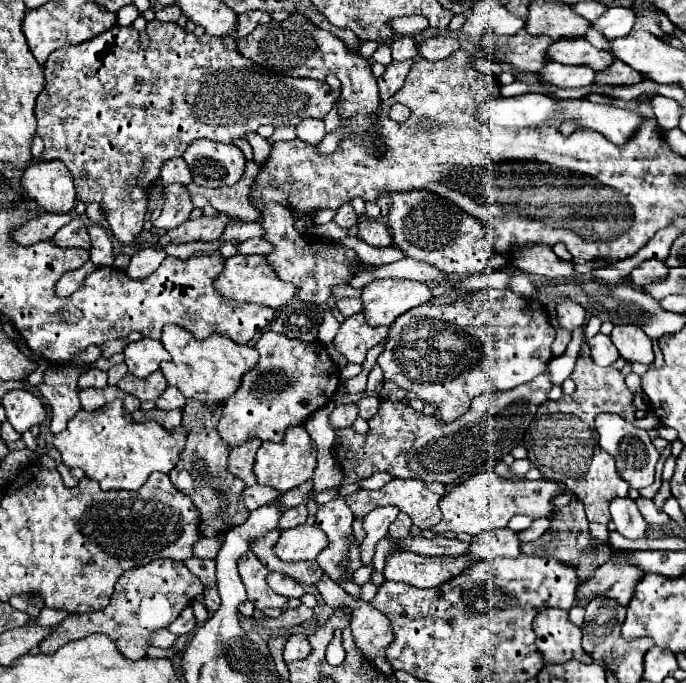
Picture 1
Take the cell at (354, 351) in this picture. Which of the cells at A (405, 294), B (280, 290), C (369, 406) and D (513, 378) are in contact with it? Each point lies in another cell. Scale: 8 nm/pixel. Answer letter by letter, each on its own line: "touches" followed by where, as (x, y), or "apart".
A: touches (372, 325)
B: apart
C: apart
D: touches (386, 335)

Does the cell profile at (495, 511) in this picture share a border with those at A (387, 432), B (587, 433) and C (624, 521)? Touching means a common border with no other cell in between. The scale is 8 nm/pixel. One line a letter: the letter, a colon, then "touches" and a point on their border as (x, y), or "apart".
A: touches (474, 473)
B: touches (554, 481)
C: apart

